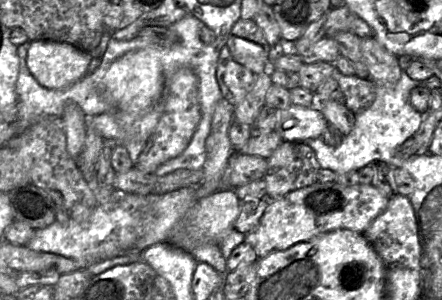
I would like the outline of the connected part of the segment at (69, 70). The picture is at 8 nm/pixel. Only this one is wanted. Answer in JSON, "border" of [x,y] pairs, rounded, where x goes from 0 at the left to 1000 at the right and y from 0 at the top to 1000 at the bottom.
{"border":[[[77,133],[61,217],[86,277],[109,297],[147,297],[195,250],[208,190],[201,173],[147,140]]]}

